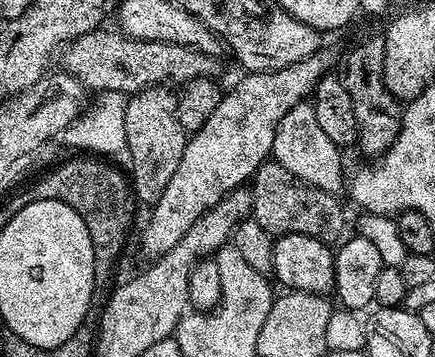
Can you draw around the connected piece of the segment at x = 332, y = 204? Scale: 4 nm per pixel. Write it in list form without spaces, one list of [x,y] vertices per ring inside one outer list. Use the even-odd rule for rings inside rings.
[[[268,161],[261,164],[249,180],[252,195],[251,215],[273,237],[289,233],[305,233],[324,241],[338,240],[343,231],[343,207],[339,195],[317,189],[301,177],[289,173],[280,163]]]

